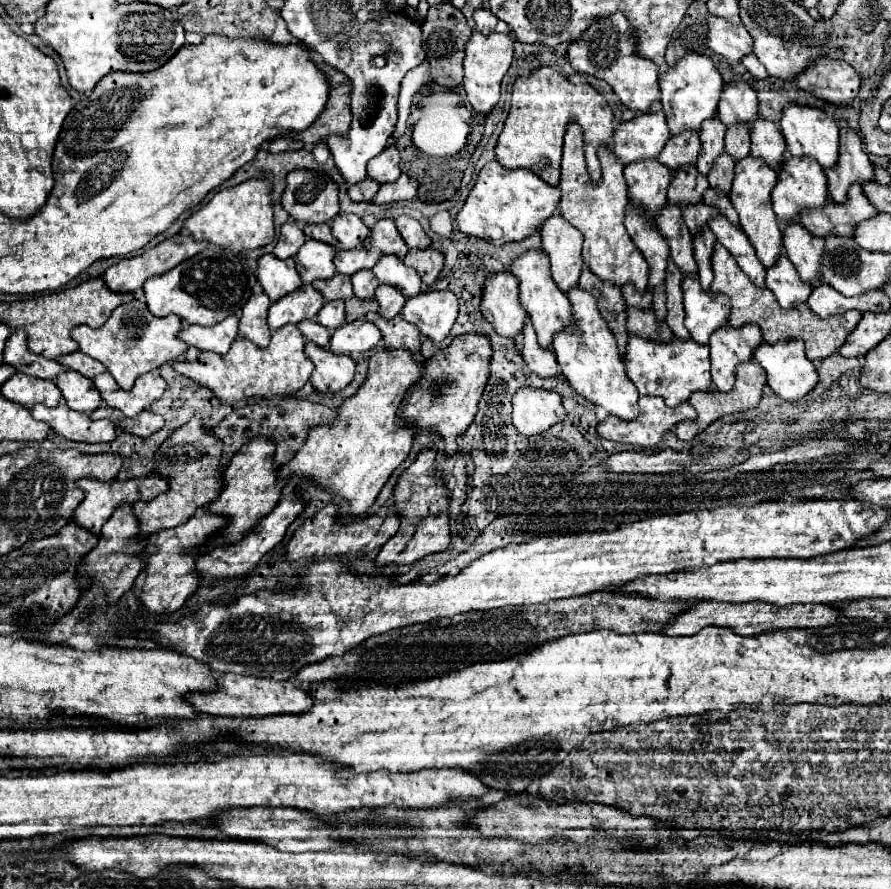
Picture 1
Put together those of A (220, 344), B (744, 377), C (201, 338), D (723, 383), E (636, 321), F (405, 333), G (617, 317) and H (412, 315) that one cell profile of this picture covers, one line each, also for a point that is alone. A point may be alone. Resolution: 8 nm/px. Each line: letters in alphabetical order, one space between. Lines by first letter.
A C
B
D
E
F
G
H

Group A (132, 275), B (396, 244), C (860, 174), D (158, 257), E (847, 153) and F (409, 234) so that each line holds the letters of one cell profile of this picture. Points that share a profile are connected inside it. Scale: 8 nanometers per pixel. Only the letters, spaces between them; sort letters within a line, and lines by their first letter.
A D
B
C E
F

